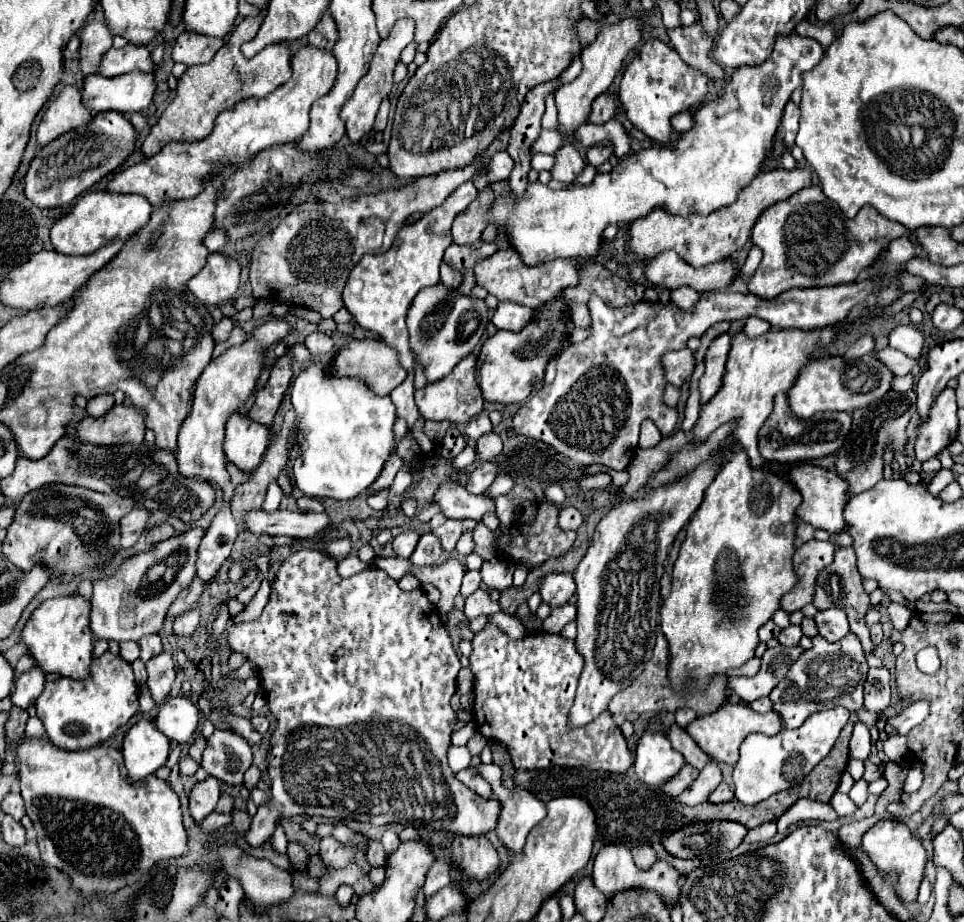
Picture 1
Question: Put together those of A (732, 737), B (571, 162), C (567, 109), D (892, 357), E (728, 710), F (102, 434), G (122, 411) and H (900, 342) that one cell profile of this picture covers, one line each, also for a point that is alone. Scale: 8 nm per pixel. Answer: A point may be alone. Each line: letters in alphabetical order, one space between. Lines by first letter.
A E
B
C
D
F G
H

